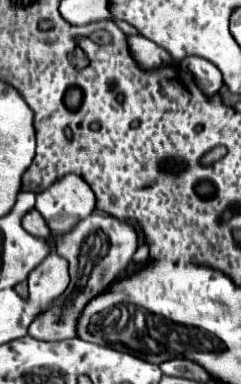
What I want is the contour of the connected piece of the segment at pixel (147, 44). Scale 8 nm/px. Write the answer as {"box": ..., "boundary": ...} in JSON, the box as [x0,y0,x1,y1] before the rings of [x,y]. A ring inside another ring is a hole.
{"box":[129,36,175,68],"boundary":[[[129,36],[129,42],[131,42],[131,54],[135,56],[135,60],[139,64],[143,64],[143,68],[157,68],[163,64],[175,64],[163,48],[159,48],[155,42],[151,42],[143,36]]]}

